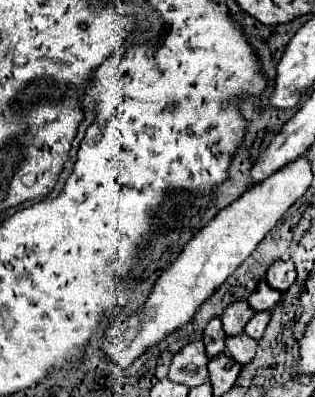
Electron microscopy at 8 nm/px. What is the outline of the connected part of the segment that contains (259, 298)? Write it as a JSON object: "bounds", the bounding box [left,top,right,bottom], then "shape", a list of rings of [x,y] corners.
{"bounds":[247,280,281,312],"shape":[[[261,280],[259,288],[247,298],[247,302],[251,304],[251,308],[255,312],[261,312],[261,310],[271,310],[277,304],[279,298],[281,298],[281,292],[275,290],[275,288],[271,288],[265,280]]]}

